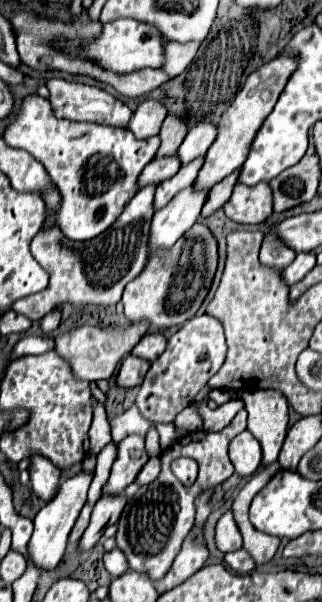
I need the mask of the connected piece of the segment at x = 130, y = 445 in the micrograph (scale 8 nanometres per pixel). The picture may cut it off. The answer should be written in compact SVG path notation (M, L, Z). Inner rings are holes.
M127 436L119 442L119 454L113 464L111 476L103 486L103 496L121 494L139 474L143 464L147 462L145 454L145 438L143 436Z

